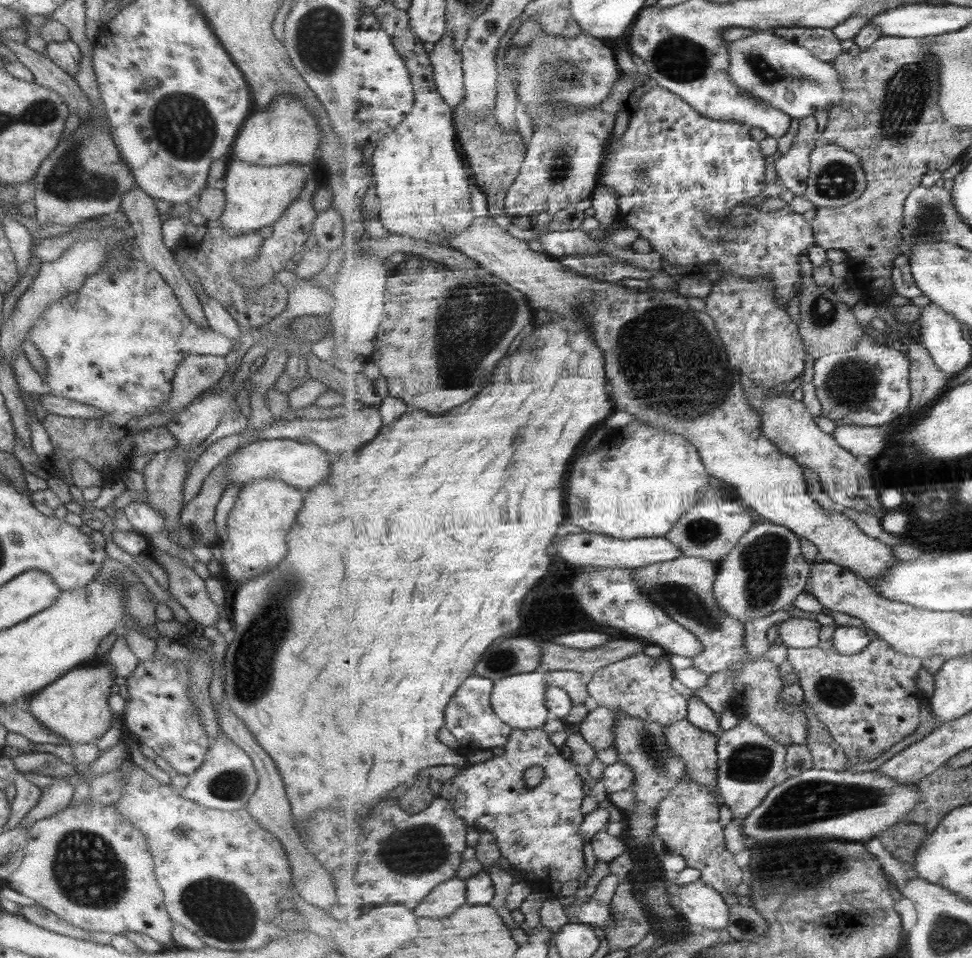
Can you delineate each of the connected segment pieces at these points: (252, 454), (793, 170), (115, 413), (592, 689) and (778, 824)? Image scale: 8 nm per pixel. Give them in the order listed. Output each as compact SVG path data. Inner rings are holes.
M288 438L257 439L239 447L228 460L227 484L247 484L253 480L281 480L298 491L307 491L324 483L330 473L331 462L324 450L313 443L302 444Z
M814 115L799 120L797 139L791 148L774 161L782 186L797 196L805 197L811 174L811 155L821 141L817 136L817 118Z
M137 256L129 261L129 269L117 271L117 273L107 273L107 271L98 271L97 274L88 277L83 281L81 288L52 302L45 312L40 314L37 322L34 322L27 333L26 340L33 344L39 352L41 352L46 364L47 370L45 375L42 376L42 381L50 388L48 394L53 396L60 396L77 402L89 403L95 408L104 410L106 414L102 418L107 419L111 424L129 428L129 424L137 416L143 414L150 414L152 410L161 405L164 405L166 398L169 396L171 390L171 379L174 375L177 363L183 358L183 355L193 354L212 354L213 356L225 356L232 348L232 342L229 338L213 332L210 328L199 328L183 311L175 298L172 288L163 281L163 278L155 271L149 268Z
M640 653L608 664L592 673L588 692L599 707L603 706L617 713L625 712L633 718L657 722L663 728L669 728L671 724L675 725L679 720L687 719L689 714L689 700L673 688L675 679L675 670L668 654L664 653L657 658Z
M814 766L773 788L767 798L751 815L742 820L743 832L759 843L775 842L786 838L835 838L836 840L866 843L895 825L904 823L905 817L920 804L922 792L917 783L902 783L881 771L851 772L818 769Z

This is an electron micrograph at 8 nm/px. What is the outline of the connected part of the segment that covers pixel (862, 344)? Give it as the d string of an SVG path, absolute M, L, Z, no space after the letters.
M863 334L856 351L826 354L814 362L813 384L821 404L821 414L833 420L837 427L891 427L911 404L911 369L912 360L908 355Z

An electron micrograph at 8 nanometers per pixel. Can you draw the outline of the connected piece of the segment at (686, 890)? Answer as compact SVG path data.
M699 879L687 886L673 888L674 904L691 929L725 930L730 925L731 910L723 894Z

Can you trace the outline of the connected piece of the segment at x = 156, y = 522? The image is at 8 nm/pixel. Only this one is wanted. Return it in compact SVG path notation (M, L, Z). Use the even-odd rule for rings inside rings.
M131 501L123 505L123 512L137 534L148 536L155 532L163 532L164 518L158 510L143 501Z

